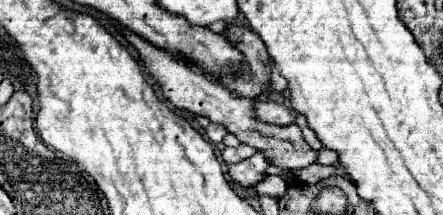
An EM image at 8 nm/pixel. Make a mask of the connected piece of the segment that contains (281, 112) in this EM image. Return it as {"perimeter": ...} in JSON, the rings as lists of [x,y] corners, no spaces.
{"perimeter":[[[256,100],[254,102],[254,116],[256,116],[258,122],[266,122],[266,124],[272,124],[272,126],[288,126],[288,124],[294,122],[296,112],[286,108],[284,104]]]}

